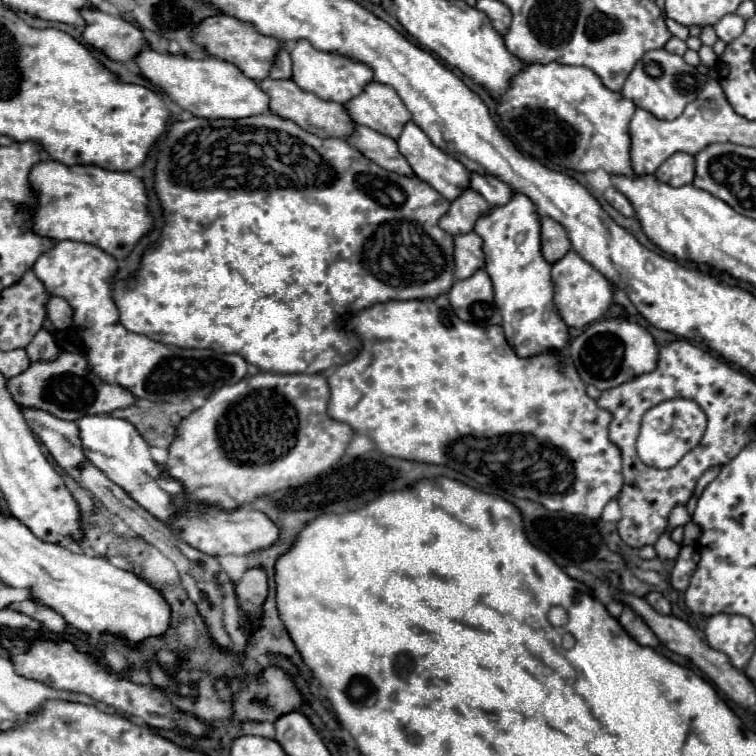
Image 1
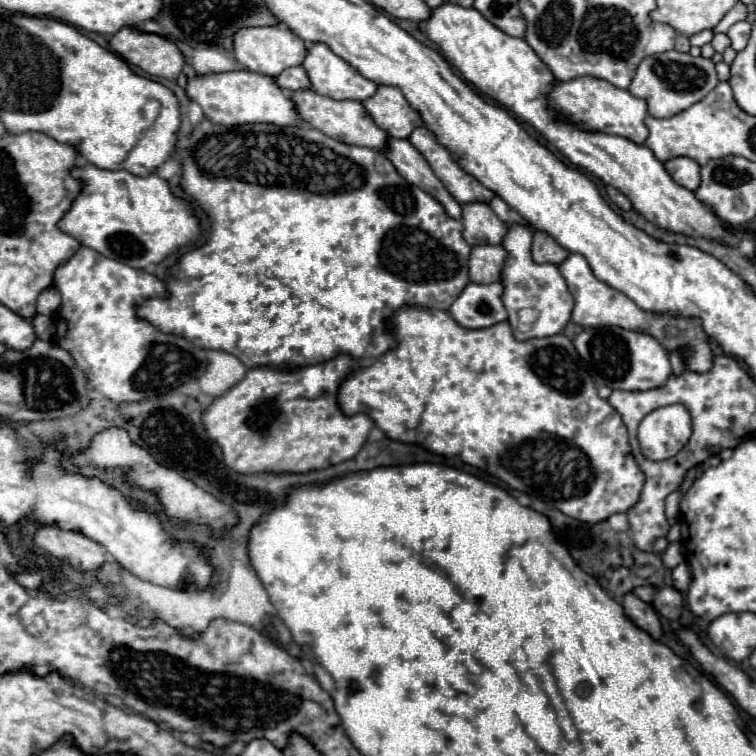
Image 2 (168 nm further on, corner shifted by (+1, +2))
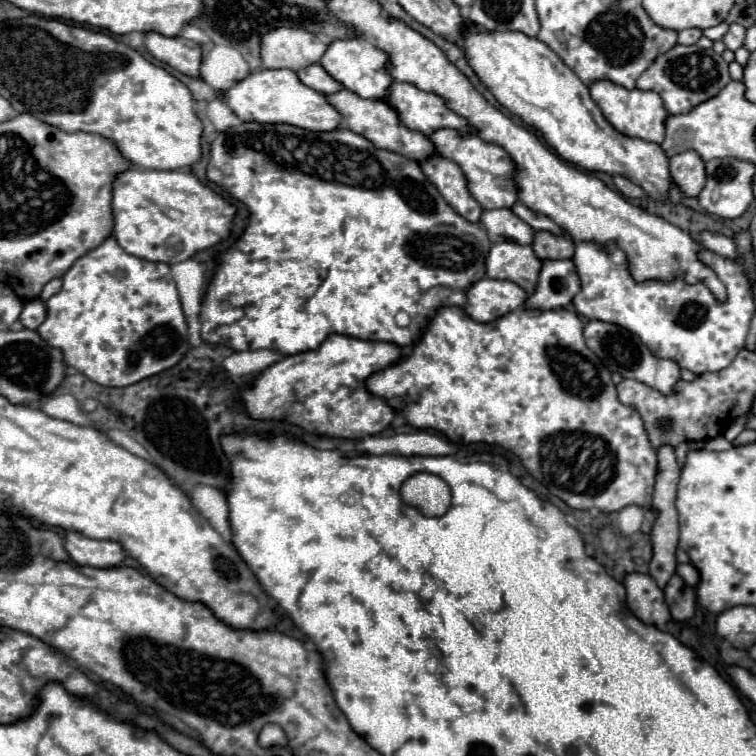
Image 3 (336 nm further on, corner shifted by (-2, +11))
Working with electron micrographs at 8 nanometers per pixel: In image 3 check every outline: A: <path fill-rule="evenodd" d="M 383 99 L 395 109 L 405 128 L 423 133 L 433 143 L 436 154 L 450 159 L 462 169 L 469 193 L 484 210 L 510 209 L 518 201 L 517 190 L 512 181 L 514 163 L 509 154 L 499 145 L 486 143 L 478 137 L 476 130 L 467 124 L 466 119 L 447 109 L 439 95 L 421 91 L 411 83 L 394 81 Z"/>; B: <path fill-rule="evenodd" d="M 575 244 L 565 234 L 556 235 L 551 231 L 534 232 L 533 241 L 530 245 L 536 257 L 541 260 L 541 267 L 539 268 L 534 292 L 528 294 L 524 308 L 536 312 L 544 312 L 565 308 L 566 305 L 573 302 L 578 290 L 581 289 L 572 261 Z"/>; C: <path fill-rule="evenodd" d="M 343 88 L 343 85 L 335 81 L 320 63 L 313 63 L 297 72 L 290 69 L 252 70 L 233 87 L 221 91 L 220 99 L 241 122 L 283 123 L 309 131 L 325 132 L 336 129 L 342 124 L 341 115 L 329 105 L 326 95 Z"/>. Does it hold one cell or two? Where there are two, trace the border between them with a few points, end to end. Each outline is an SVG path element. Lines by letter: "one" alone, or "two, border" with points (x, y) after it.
A: two, border (475, 134), (462, 134), (455, 128), (441, 127), (425, 135)
B: two, border (571, 259), (545, 258), (541, 260)
C: two, border (296, 72), (296, 76), (302, 82), (325, 96)

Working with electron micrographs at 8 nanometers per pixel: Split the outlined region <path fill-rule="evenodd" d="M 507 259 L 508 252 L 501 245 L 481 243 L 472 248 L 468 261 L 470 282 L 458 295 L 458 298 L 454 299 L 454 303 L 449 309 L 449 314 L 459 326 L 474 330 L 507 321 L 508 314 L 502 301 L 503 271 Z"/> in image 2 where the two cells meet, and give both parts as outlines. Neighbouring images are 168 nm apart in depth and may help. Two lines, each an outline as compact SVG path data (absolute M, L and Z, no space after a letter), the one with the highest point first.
M481 243L474 246L468 261L470 282L477 284L503 283L508 252L501 245Z
M469 282L450 306L449 314L459 326L471 330L495 326L508 319L502 301L503 283Z

